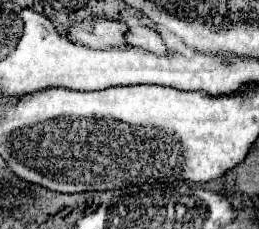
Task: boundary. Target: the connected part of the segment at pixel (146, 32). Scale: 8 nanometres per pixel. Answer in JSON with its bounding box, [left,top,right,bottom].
[125,26,167,54]

